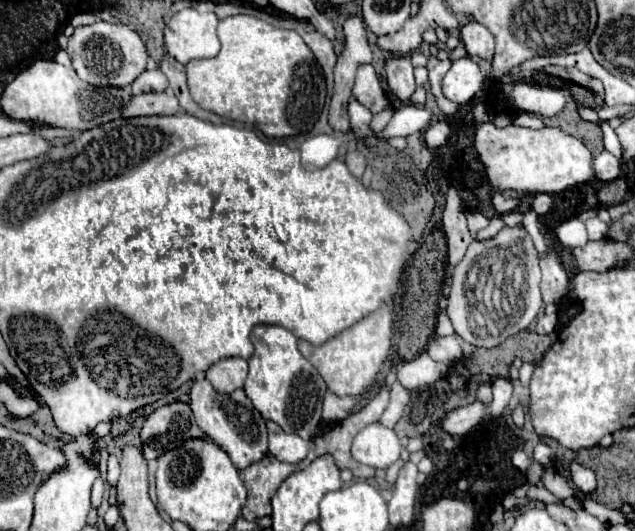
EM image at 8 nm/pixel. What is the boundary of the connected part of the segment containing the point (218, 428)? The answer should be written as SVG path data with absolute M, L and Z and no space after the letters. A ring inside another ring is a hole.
M198 377L198 379L194 379L194 385L190 389L190 407L196 417L198 427L218 447L222 447L230 455L232 463L238 469L244 469L244 467L260 461L260 457L266 455L266 451L268 451L266 421L254 409L254 405L248 401L244 389L236 389L234 393L228 393L228 395L218 393L216 389L212 389L212 385L204 377Z

